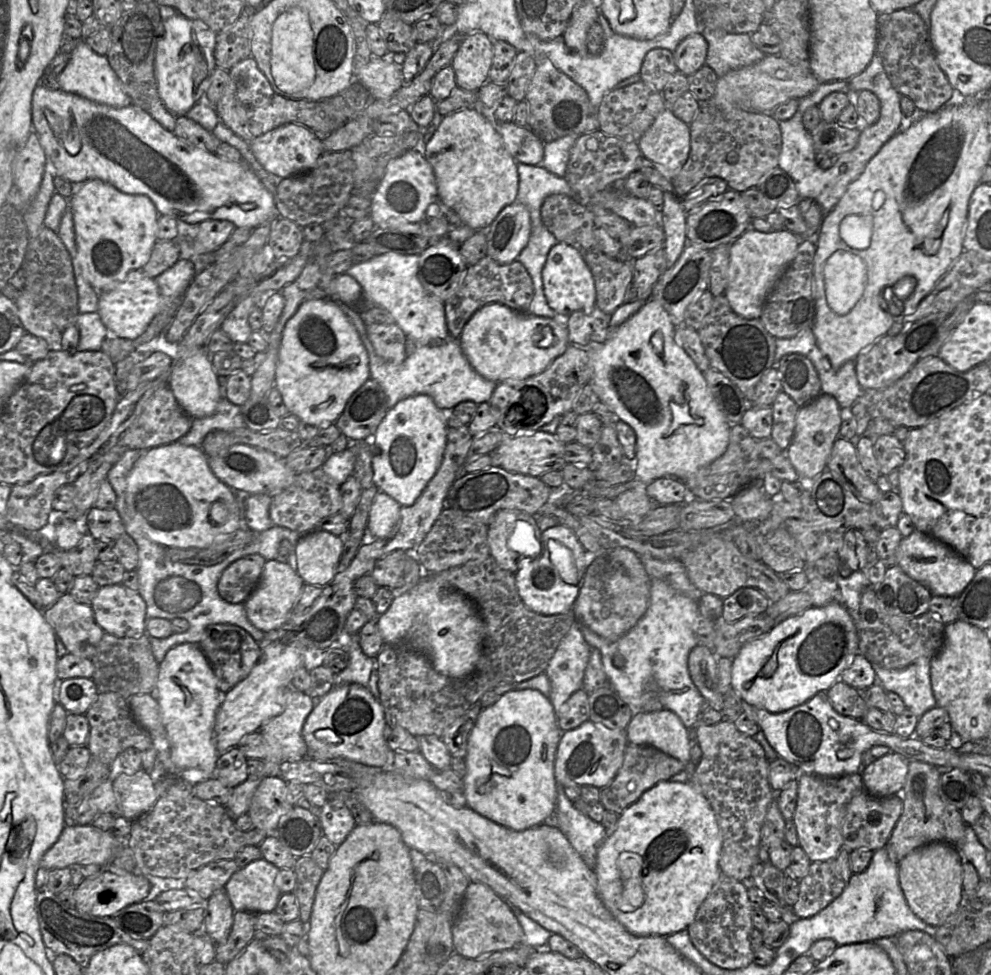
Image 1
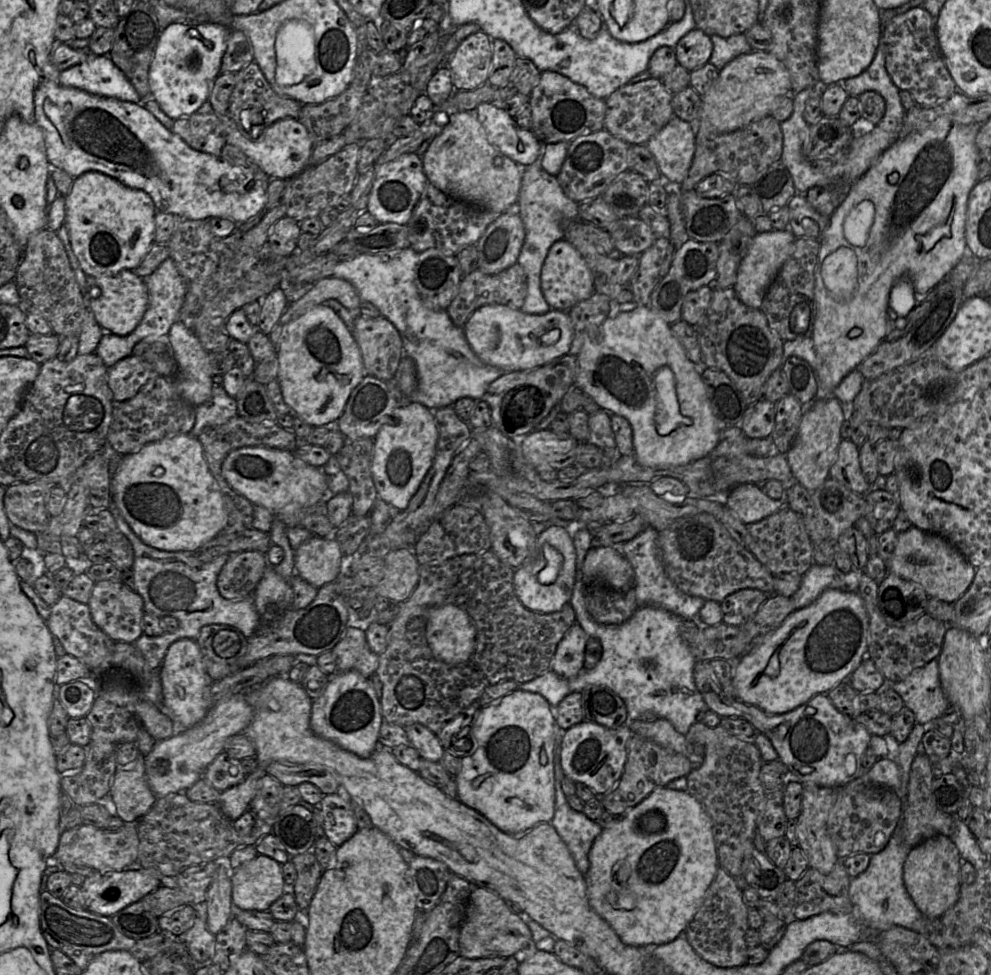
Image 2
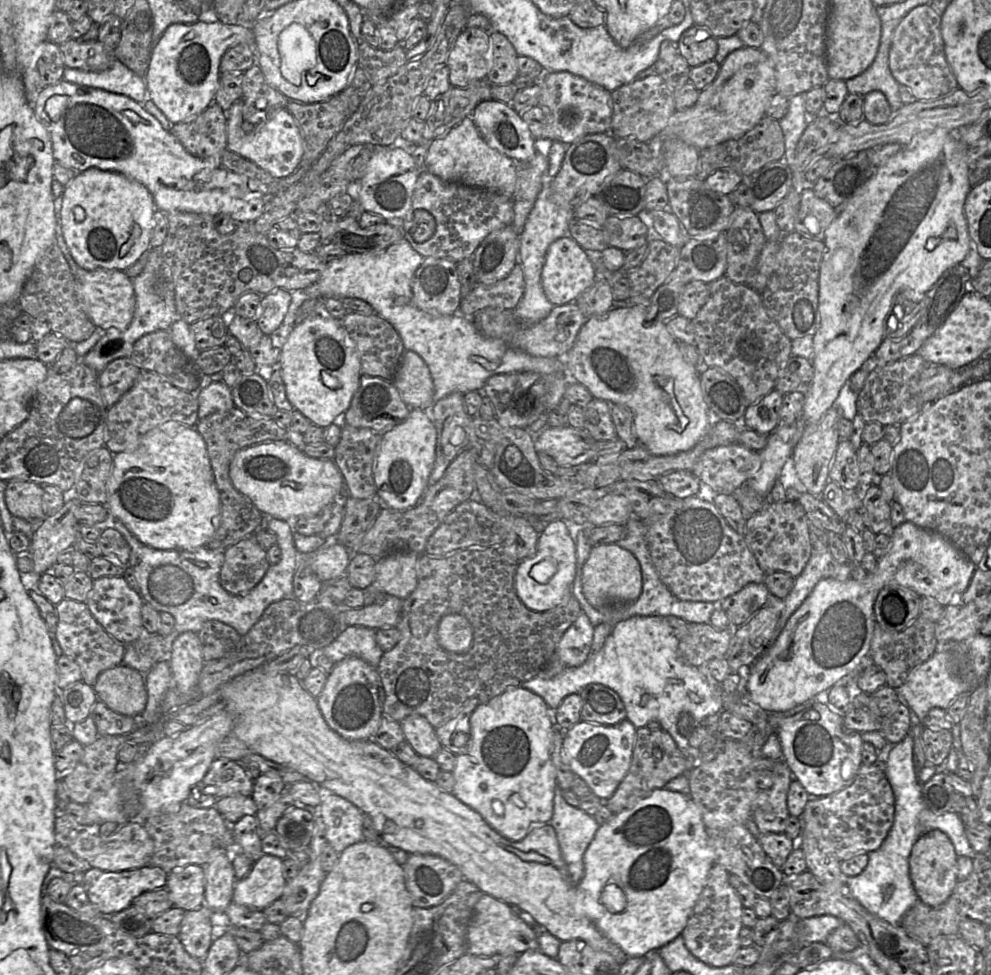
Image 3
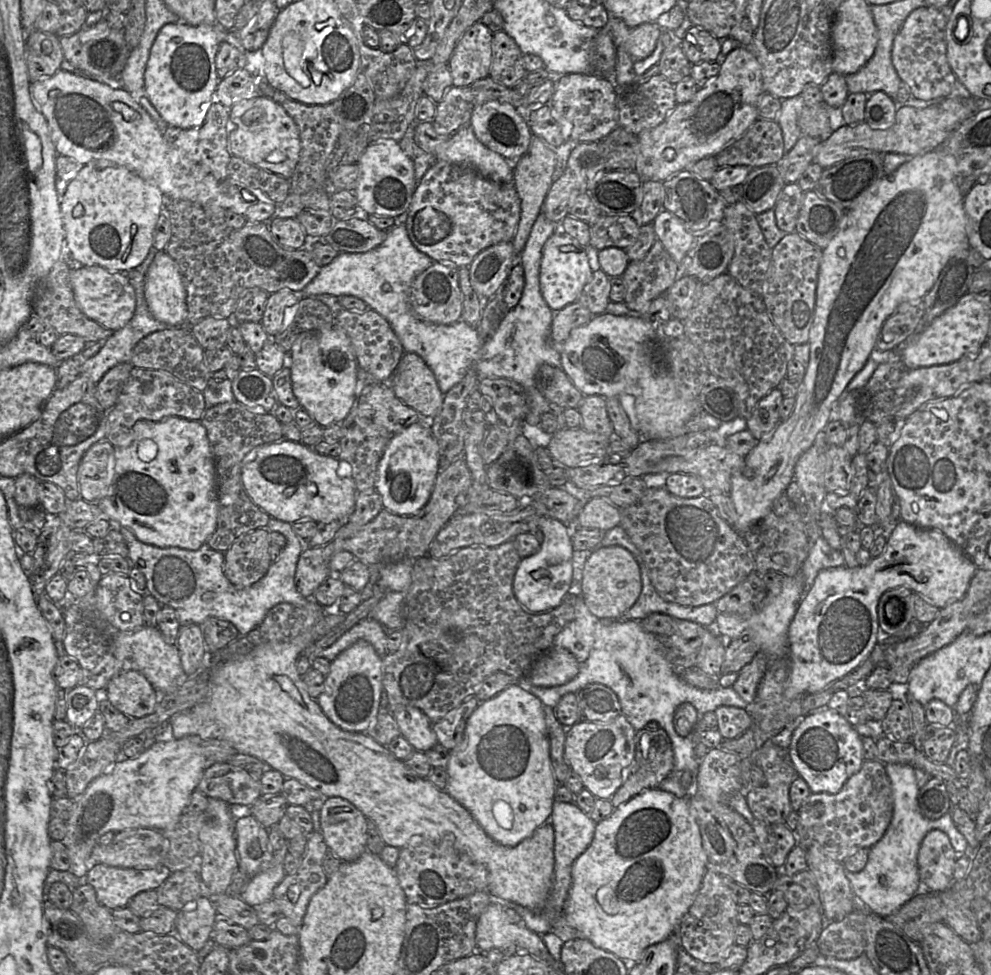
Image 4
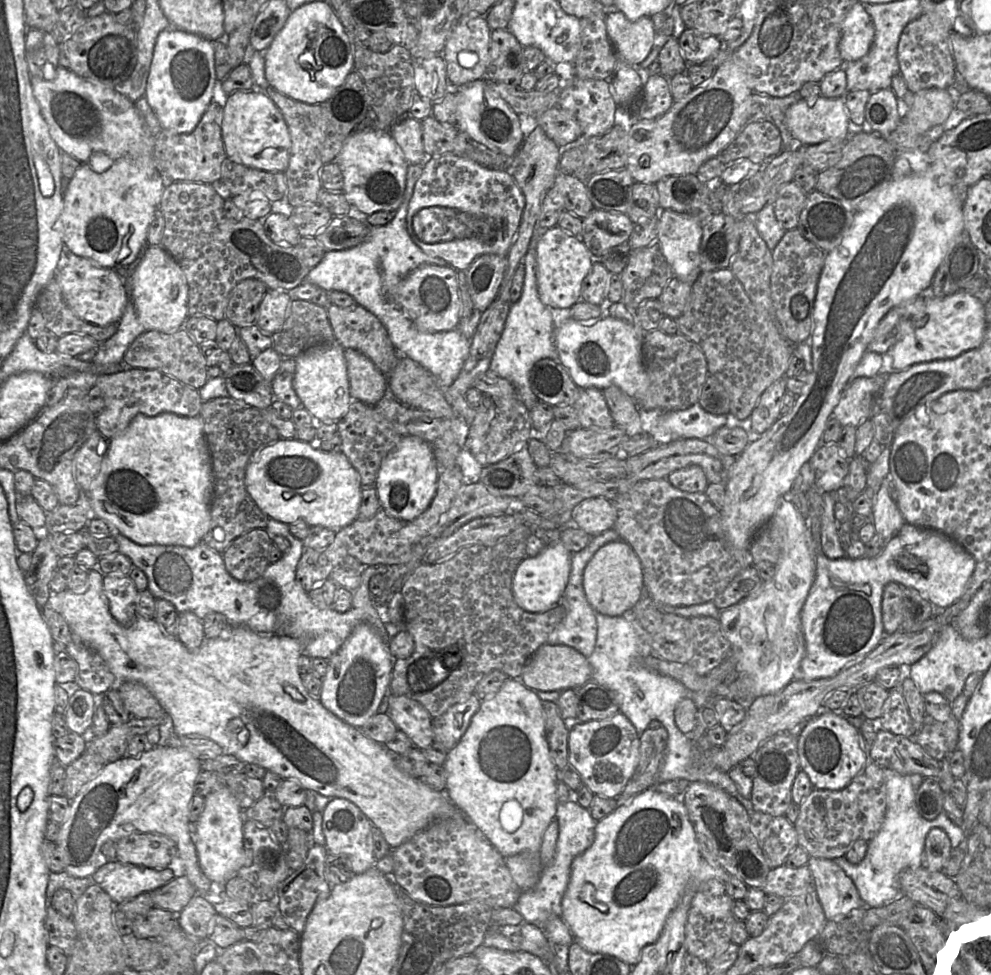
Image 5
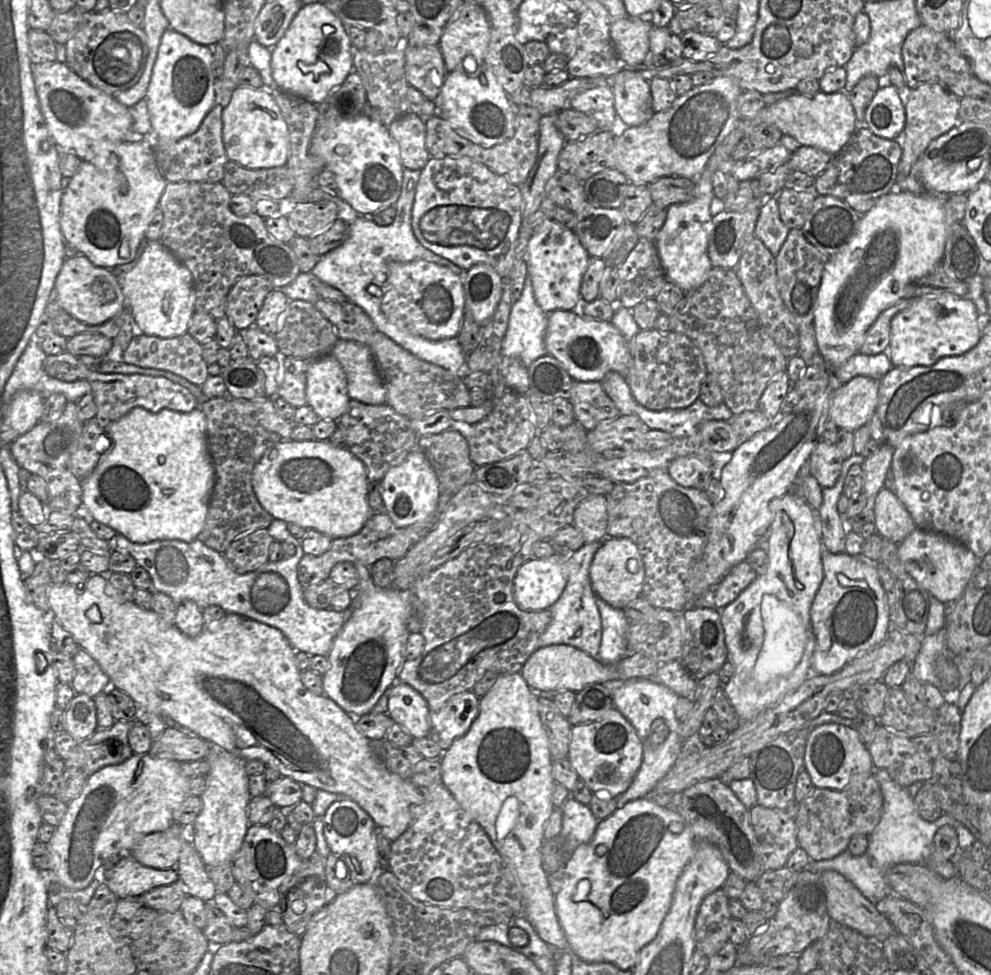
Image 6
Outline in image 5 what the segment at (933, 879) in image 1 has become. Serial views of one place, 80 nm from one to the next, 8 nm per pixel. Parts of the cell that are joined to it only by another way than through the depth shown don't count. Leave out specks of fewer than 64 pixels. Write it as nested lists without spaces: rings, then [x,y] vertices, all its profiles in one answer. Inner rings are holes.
[[[941,828],[931,829],[925,840],[923,867],[941,872],[951,857],[953,847],[947,833]]]

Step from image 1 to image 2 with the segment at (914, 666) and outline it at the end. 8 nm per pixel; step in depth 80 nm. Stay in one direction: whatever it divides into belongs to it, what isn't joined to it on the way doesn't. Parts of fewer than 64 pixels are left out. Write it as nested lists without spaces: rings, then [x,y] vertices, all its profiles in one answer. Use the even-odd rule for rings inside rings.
[[[938,660],[917,668],[902,681],[887,683],[902,698],[918,724],[931,724],[950,706],[939,678]]]

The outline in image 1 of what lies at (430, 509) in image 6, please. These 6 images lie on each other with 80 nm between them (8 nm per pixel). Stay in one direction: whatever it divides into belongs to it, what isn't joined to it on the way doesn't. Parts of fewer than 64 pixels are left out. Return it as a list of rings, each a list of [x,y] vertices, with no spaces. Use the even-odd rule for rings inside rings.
[[[425,394],[403,399],[390,408],[372,437],[376,486],[401,506],[412,505],[437,472],[447,444],[447,414]]]

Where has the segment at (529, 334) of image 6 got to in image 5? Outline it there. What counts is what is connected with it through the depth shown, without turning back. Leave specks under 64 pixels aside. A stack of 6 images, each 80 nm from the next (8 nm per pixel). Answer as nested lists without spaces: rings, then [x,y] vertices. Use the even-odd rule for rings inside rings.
[[[535,227],[528,251],[522,264],[525,268],[524,285],[519,300],[513,303],[505,322],[502,335],[497,343],[488,372],[508,380],[515,388],[517,396],[531,411],[538,398],[529,383],[529,373],[535,362],[542,358],[558,359],[554,343],[554,321],[551,310],[540,300],[536,278],[536,247],[539,230]]]

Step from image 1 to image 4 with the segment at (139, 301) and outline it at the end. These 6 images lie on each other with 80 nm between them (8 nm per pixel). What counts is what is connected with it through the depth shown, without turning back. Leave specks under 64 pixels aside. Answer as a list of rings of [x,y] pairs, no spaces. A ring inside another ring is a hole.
[[[82,266],[71,270],[71,285],[75,301],[82,313],[102,327],[113,332],[123,328],[135,312],[135,292],[126,275],[108,271],[101,266]]]

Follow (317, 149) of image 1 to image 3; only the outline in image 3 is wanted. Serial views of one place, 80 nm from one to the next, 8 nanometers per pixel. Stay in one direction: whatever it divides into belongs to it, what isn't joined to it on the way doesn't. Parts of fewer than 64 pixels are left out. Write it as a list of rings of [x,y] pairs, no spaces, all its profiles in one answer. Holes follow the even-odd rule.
[[[239,99],[226,111],[227,149],[250,160],[277,179],[292,174],[300,165],[304,154],[300,130],[292,114],[285,108],[274,110],[265,123],[256,125],[253,131],[247,133],[242,129],[242,110],[243,102]]]

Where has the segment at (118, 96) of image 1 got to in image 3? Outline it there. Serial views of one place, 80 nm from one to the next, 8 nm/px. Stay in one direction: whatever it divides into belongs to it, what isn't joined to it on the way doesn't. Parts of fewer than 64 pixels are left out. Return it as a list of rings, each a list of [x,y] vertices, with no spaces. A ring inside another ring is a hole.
[[[117,59],[100,72],[65,67],[63,79],[80,86],[125,95],[138,103],[147,100],[145,78],[137,76]]]

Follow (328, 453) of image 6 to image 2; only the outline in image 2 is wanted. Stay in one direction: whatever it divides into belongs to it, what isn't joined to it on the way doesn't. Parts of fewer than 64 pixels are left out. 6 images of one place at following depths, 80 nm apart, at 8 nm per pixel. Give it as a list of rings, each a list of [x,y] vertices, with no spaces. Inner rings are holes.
[[[265,446],[242,447],[231,451],[222,464],[222,475],[229,486],[253,505],[263,506],[273,514],[294,512],[311,507],[333,496],[323,467],[306,464],[294,452]]]

